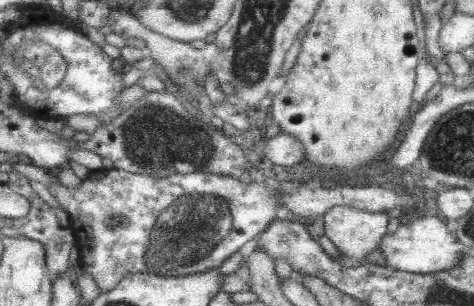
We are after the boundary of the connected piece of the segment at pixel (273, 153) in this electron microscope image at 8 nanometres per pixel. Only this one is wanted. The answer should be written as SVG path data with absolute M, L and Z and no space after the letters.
M280 132L265 141L264 155L273 164L291 167L306 159L302 143L288 133Z

